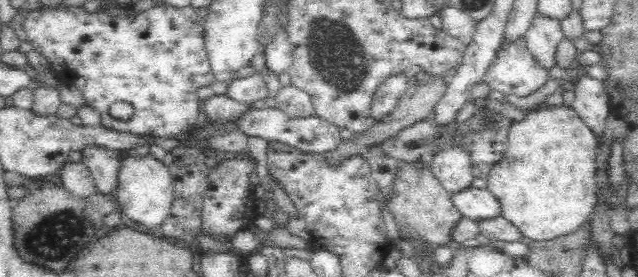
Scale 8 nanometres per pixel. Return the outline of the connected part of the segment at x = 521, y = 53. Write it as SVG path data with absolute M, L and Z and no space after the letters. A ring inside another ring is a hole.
M503 32L503 36L503 41L497 48L495 57L487 66L486 74L481 82L487 83L490 90L497 90L504 96L529 96L533 92L541 92L541 88L549 84L553 76L553 68L557 68L556 61L553 64L541 64L541 61L537 60L536 53L528 47L524 34L509 37Z

